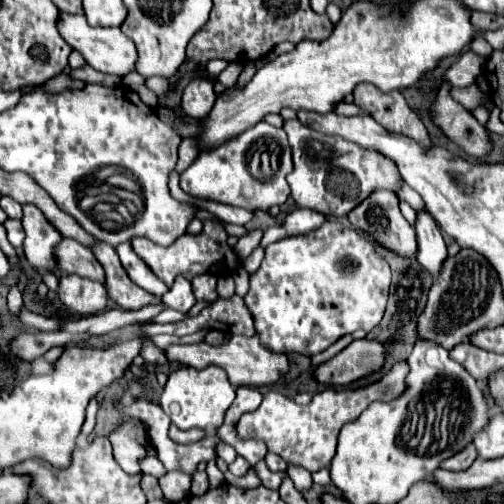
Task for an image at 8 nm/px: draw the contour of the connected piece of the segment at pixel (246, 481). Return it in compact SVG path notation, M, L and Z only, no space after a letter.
M251 468L249 470L249 474L245 474L245 476L241 476L241 478L237 478L237 476L233 476L233 474L225 474L225 480L229 482L229 484L233 484L233 486L239 486L239 488L257 488L257 486L261 486L261 480L259 480L259 476L255 474L255 468Z

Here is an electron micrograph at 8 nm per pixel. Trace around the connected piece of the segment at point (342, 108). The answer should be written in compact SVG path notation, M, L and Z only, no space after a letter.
M341 102L339 103L334 110L334 113L341 114L343 116L355 116L355 115L370 115L367 111L364 109L358 107L354 103L348 103L348 102Z

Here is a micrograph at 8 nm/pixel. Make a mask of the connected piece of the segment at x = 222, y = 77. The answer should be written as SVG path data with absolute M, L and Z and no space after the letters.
M231 62L219 76L217 76L217 82L221 82L223 86L233 86L235 84L235 80L239 78L239 74L241 74L241 66L237 64L237 62Z

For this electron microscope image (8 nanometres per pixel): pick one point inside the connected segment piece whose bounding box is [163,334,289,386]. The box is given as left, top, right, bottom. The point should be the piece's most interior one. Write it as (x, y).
(247, 363)

